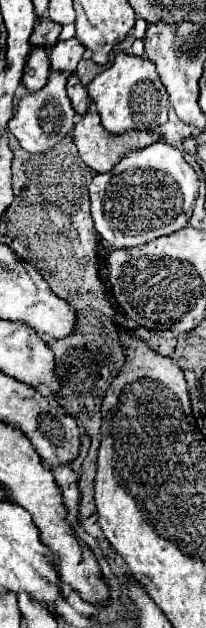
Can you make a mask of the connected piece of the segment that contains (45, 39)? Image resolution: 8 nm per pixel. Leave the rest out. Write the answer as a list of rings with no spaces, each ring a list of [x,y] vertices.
[[[49,18],[45,20],[39,20],[35,24],[35,30],[31,34],[31,46],[41,46],[41,48],[47,48],[51,50],[55,44],[57,44],[57,36],[61,34],[61,26],[51,22]]]

